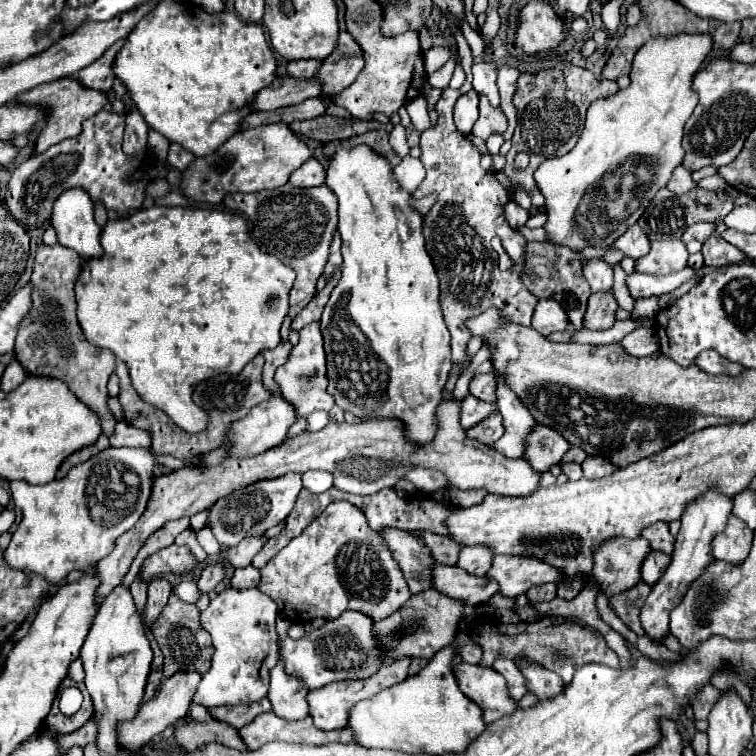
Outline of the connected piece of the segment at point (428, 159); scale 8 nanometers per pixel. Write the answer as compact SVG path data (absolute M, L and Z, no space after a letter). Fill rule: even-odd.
M444 88L436 104L438 122L424 130L420 136L420 162L426 168L426 178L414 190L414 198L424 198L432 192L438 194L436 206L424 218L426 250L436 266L440 278L440 304L448 316L448 330L452 334L452 364L462 364L460 374L468 370L472 356L466 352L470 330L464 328L466 318L478 316L488 308L502 308L516 324L530 326L538 296L522 284L522 268L526 258L526 238L508 226L504 206L510 202L508 190L496 180L496 174L480 168L480 150L470 142L470 134L458 132L452 120L452 106L460 94L468 90ZM500 236L514 266L508 272L498 270L498 254L490 248L490 238Z

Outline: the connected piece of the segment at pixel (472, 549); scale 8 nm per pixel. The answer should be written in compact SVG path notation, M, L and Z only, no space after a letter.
M480 544L478 546L466 546L460 552L458 566L470 574L484 576L490 568L490 560L494 560L494 552L490 552L490 548L482 548Z

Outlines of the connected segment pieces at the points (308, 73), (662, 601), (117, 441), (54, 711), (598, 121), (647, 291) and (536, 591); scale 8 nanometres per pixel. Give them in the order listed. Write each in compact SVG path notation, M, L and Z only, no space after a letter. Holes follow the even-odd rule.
M292 60L288 62L288 74L298 78L312 78L320 66L322 66L320 60Z
M706 492L702 498L698 498L690 506L686 506L686 510L680 518L682 526L680 526L680 532L676 536L672 562L666 568L666 572L662 574L662 578L658 580L658 584L652 584L652 590L650 590L644 606L640 608L642 628L644 628L646 636L650 636L652 640L660 642L668 634L668 614L672 612L672 608L678 606L688 584L692 584L692 580L696 580L704 572L704 568L714 560L710 542L726 526L730 510L732 510L732 498L720 496L718 492Z
M118 422L116 432L110 438L112 446L134 446L134 448L148 448L150 450L150 432L142 432L142 428L134 428L132 424Z
M66 677L59 689L57 697L55 698L50 713L44 720L44 726L46 728L52 728L52 730L56 730L56 732L62 732L62 734L70 734L74 732L74 730L78 730L78 728L82 728L90 718L92 718L92 714L94 714L94 708L92 708L92 700L90 700L90 694L88 694L88 690L86 690L86 686L84 682L80 684L73 682L71 679ZM69 686L78 686L80 690L82 690L82 694L84 694L84 702L82 702L82 708L76 712L76 714L67 717L60 712L59 709L59 698L61 692Z
M670 36L648 40L634 56L630 86L618 90L614 96L594 100L590 104L586 124L576 146L560 158L542 162L534 174L538 188L546 198L548 222L544 224L544 230L548 232L550 242L566 244L572 250L582 250L584 246L610 246L640 218L642 212L630 214L622 220L622 224L588 220L588 212L580 212L580 200L602 174L616 170L616 166L628 158L646 158L654 164L656 180L652 184L652 192L668 184L674 168L684 160L684 124L698 102L698 94L692 90L692 76L698 72L708 54L710 36Z
M684 268L680 272L674 274L666 274L666 276L652 276L652 274L640 274L634 272L626 278L626 284L630 288L630 294L634 298L646 298L646 296L662 296L662 294L670 294L672 290L676 290L678 286L682 286L684 282L696 278L696 270L694 268Z
M542 584L542 586L534 586L532 590L526 592L530 602L548 602L552 598L556 598L556 584Z

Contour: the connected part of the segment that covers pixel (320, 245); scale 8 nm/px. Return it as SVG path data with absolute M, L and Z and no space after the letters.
M326 184L316 188L276 188L262 190L260 194L226 194L224 202L232 212L242 212L252 218L254 226L260 226L260 234L254 234L262 252L276 256L280 262L296 272L296 282L290 290L290 312L294 320L302 308L316 296L316 280L320 278L328 260L328 248L336 234L336 196Z

